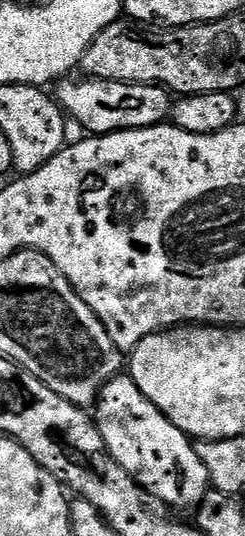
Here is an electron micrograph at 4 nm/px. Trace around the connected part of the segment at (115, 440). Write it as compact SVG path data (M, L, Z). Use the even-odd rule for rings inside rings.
M114 376L100 388L94 406L94 420L100 428L109 455L149 498L157 497L162 504L172 509L191 510L199 506L200 500L210 492L207 468L195 454L188 434L174 427L168 416L156 409L146 395L142 395L131 376Z

